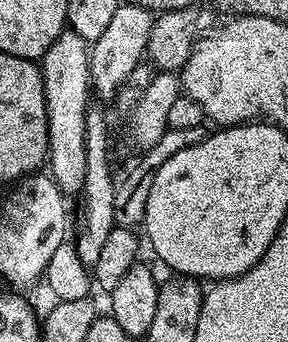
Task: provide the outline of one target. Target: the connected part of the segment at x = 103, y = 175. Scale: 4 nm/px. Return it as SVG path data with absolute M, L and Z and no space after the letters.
M97 107L87 111L87 179L79 194L81 200L81 226L77 229L75 244L79 251L79 259L93 266L99 263L99 251L103 251L103 243L107 243L107 235L115 228L115 180L109 170L109 125L105 122L105 113Z

